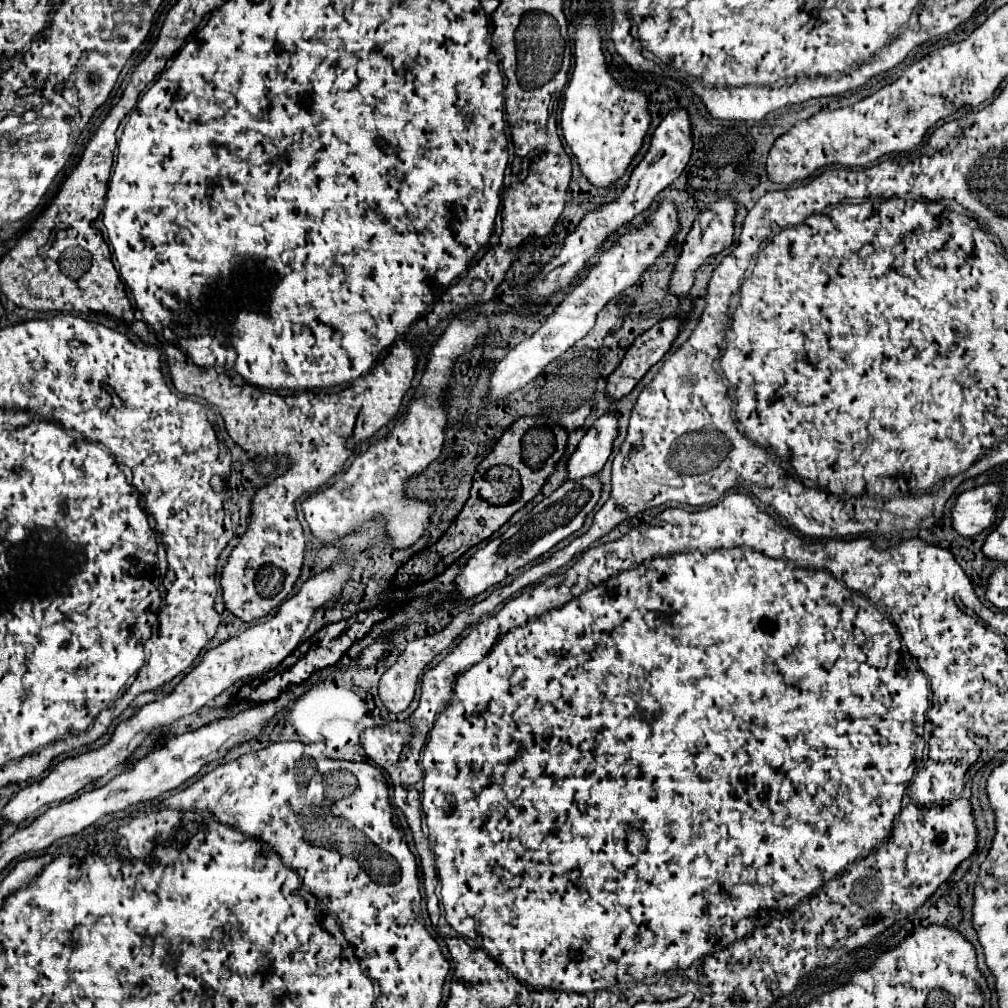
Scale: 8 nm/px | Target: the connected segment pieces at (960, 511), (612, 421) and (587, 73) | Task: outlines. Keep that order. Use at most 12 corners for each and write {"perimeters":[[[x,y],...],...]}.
{"perimeters":[[[1000,484],[962,492],[952,526],[970,538],[994,524]],[[602,416],[566,462],[568,480],[596,476],[618,434]],[[580,22],[562,134],[588,182],[626,172],[650,126]]]}

